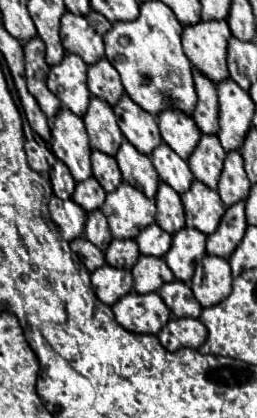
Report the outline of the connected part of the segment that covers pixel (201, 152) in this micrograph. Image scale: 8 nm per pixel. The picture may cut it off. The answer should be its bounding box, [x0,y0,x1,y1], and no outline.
[187,136,225,190]

